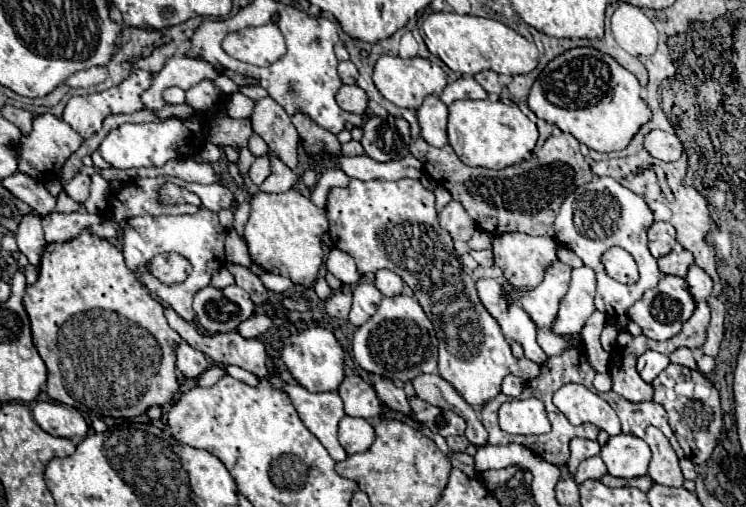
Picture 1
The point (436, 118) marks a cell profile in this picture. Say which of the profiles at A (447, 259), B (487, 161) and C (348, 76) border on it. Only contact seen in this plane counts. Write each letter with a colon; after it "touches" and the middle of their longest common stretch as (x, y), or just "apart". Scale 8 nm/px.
A: apart
B: touches (446, 124)
C: apart

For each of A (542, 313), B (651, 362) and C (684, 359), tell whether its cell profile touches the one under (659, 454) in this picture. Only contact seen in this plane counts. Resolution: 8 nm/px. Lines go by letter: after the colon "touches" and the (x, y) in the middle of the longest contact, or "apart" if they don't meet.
A: apart
B: apart
C: apart

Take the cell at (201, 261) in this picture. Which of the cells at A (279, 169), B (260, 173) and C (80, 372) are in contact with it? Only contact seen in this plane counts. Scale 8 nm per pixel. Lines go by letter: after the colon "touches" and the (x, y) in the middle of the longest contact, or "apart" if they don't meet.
A: apart
B: apart
C: touches (137, 276)

